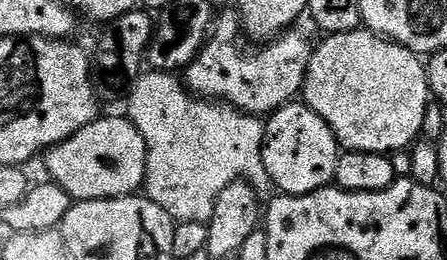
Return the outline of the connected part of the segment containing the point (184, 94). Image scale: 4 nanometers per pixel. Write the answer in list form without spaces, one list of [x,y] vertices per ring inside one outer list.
[[[151,70],[143,72],[130,83],[127,98],[126,117],[141,132],[141,136],[145,140],[145,148],[147,149],[147,171],[145,172],[145,196],[153,204],[157,204],[168,214],[170,218],[174,218],[176,223],[180,222],[210,222],[213,216],[213,208],[217,204],[217,196],[221,196],[221,192],[225,192],[225,188],[229,188],[229,184],[240,180],[249,180],[251,185],[260,192],[270,191],[272,189],[271,178],[265,172],[265,164],[263,163],[263,141],[265,140],[265,132],[267,127],[262,117],[254,114],[246,114],[240,110],[236,110],[234,106],[228,106],[218,100],[208,100],[203,96],[196,96],[192,91],[188,90],[182,81],[179,82],[174,73],[164,72],[162,70]]]

